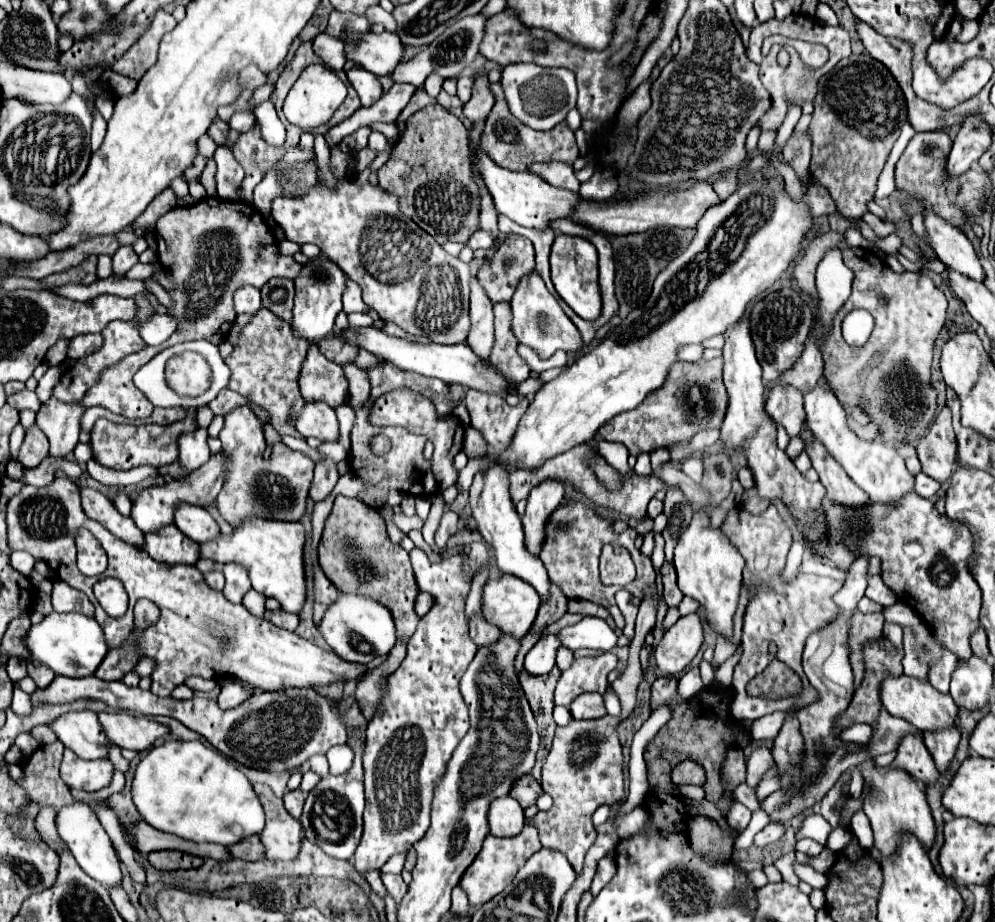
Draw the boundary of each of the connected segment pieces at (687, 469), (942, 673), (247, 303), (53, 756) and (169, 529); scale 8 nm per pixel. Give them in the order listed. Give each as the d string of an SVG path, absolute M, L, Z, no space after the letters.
M688 458L688 460L684 460L682 462L682 472L686 474L686 476L690 476L694 482L700 482L702 480L702 460L696 460L696 458Z
M942 648L942 658L932 666L930 670L930 684L938 690L938 692L944 692L948 694L948 684L950 684L950 676L956 668L956 662L958 658L948 650L948 648Z
M242 286L234 294L234 308L238 314L242 312L258 312L262 306L260 302L260 290L252 286Z
M56 740L54 744L40 746L24 764L24 780L20 780L18 784L40 806L50 804L50 806L62 808L74 802L70 788L64 784L64 780L58 774L58 768L62 762L62 750L64 750L64 744Z
M174 524L160 528L158 532L146 534L144 550L156 562L168 566L176 566L176 564L196 566L196 562L200 560L200 546L190 538L182 536L182 532Z

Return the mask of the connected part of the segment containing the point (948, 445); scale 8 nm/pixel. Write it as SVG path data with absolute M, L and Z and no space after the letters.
M948 406L938 412L926 436L920 438L916 450L924 474L936 478L938 482L946 482L952 476L956 468L956 436L952 430Z

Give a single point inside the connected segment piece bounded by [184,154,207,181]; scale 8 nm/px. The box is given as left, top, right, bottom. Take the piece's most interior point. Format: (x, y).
(194, 172)

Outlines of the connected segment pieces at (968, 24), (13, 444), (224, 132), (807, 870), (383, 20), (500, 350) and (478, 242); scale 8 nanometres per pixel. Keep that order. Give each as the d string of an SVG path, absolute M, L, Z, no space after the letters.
M965 19L963 20L965 22L965 27L963 28L961 34L957 36L957 40L960 42L970 42L972 39L974 39L979 31L979 22L977 19Z
M16 426L10 434L10 454L12 454L12 460L18 460L18 450L22 446L22 440L24 440L24 430L22 426Z
M220 118L214 120L208 134L216 142L216 146L222 146L222 148L228 148L228 150L234 148L234 144L228 144L228 124L224 120L220 120Z
M796 863L794 870L800 881L804 881L815 889L823 889L827 883L827 876L824 873L819 873L807 865Z
M374 6L374 8L368 8L366 14L370 16L372 24L382 24L388 32L396 32L396 20L392 20L392 16L388 12L384 12L380 6Z
M508 302L494 304L494 346L490 362L508 378L524 382L526 378L530 378L530 368L526 360L522 360L520 354L516 352L518 340L512 334L510 322L512 322L510 304Z
M476 230L470 238L468 238L468 242L464 244L464 246L468 246L468 248L472 248L472 250L478 250L478 248L490 248L494 244L494 238L488 234L488 232L482 232L482 230Z

